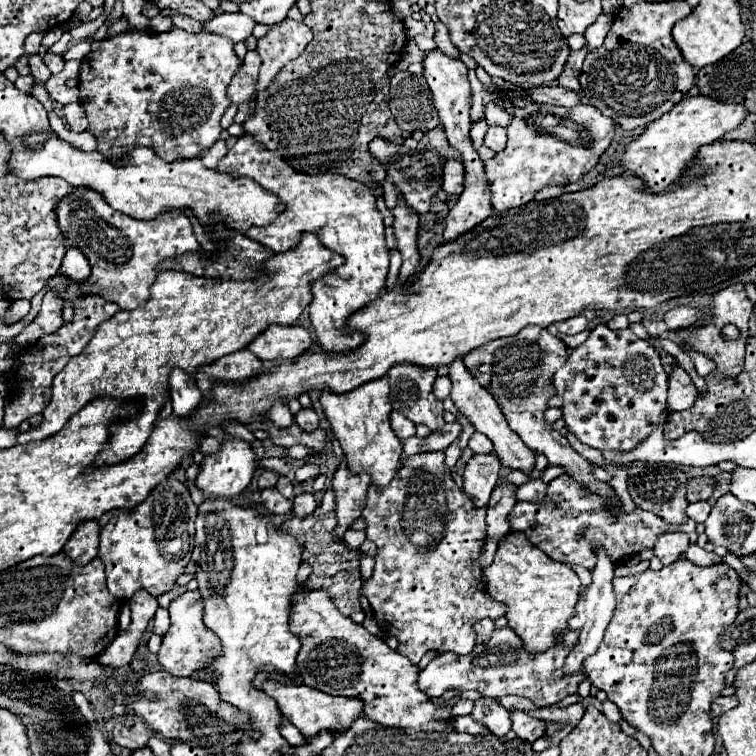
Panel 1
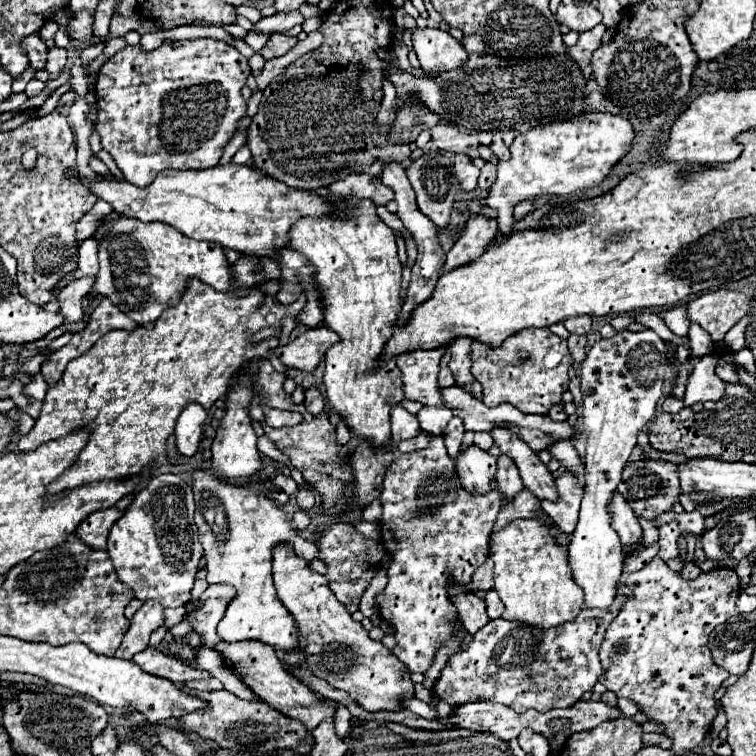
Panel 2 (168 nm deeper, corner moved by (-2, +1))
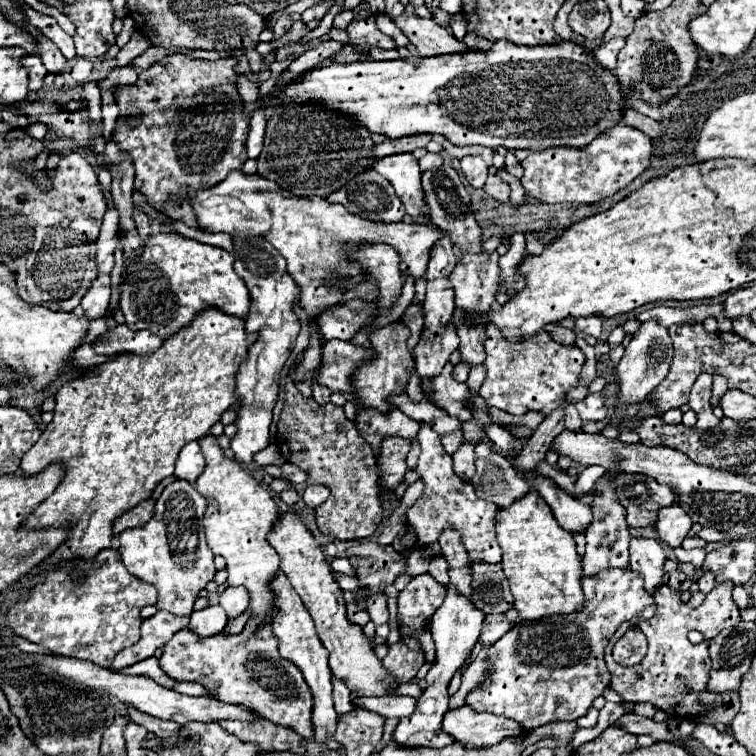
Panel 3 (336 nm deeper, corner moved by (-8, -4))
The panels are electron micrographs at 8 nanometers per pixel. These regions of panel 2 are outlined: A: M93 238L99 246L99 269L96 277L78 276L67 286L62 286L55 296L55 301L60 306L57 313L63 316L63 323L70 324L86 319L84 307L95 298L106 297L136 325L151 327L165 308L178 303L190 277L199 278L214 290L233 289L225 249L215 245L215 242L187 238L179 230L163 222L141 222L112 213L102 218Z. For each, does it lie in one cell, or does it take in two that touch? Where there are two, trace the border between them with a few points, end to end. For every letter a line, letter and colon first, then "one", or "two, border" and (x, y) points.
A: two, border (95, 277), (89, 291), (80, 301), (84, 306)

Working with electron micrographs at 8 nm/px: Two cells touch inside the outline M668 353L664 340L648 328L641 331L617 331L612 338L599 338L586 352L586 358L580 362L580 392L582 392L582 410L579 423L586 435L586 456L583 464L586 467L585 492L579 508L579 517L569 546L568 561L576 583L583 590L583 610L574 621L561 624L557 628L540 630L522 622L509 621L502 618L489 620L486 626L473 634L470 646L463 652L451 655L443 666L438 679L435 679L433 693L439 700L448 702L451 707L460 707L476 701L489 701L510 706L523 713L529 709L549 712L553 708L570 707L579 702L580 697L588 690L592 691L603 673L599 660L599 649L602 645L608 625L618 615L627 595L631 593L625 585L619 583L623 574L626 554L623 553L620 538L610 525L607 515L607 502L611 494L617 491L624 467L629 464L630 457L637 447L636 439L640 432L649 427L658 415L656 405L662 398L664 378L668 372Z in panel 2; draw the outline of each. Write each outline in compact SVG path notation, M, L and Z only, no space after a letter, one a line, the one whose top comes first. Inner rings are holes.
M648 328L641 331L617 331L612 338L599 338L586 352L586 358L580 362L580 392L582 392L582 410L579 423L586 435L586 456L583 464L586 467L585 492L579 508L579 517L569 546L567 546L568 561L576 583L583 590L583 609L609 610L617 595L619 578L623 574L623 564L626 554L623 553L620 538L610 525L610 515L607 515L607 502L611 494L617 491L624 467L629 464L630 457L637 447L636 439L640 432L649 427L651 421L658 415L656 405L662 398L664 378L668 372L668 353L664 340Z
M619 583L616 599L609 610L583 609L574 621L549 630L502 618L489 620L473 634L466 650L451 655L435 679L432 692L439 700L456 708L476 701L504 704L517 713L529 709L549 712L553 708L570 707L599 682L603 673L600 646L608 625L630 593Z

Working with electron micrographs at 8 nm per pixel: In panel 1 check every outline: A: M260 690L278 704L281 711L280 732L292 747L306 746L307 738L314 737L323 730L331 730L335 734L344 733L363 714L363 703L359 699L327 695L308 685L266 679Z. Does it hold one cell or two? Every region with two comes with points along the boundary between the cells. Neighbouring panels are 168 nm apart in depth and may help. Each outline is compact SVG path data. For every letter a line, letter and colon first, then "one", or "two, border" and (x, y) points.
A: two, border (281, 716), (284, 716), (306, 738)

